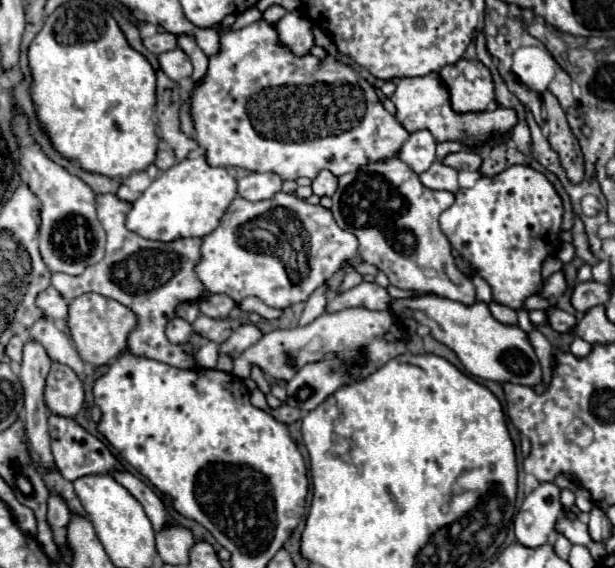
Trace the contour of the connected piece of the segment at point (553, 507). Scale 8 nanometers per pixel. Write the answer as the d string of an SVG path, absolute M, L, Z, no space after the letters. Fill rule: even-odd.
M540 482L522 502L514 526L520 544L536 548L548 542L556 520L562 514L560 488L554 482Z

